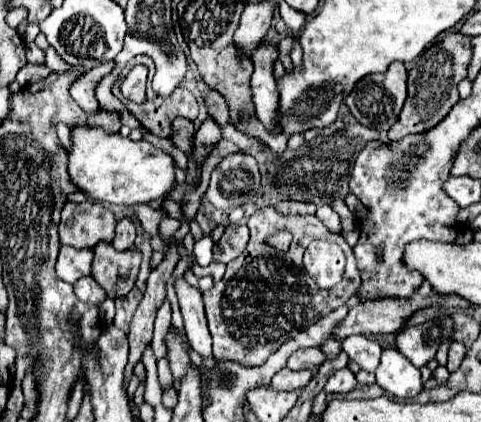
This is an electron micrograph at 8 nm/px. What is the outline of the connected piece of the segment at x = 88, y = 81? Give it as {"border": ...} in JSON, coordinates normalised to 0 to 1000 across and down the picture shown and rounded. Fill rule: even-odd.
{"border":[[[220,147],[195,166],[183,166],[183,180],[166,180],[154,190],[154,199],[146,204],[146,223],[154,232],[154,242],[179,265],[179,270],[200,270],[208,261],[208,246],[200,237],[200,194],[212,190],[229,166],[237,161],[237,147]]]}

